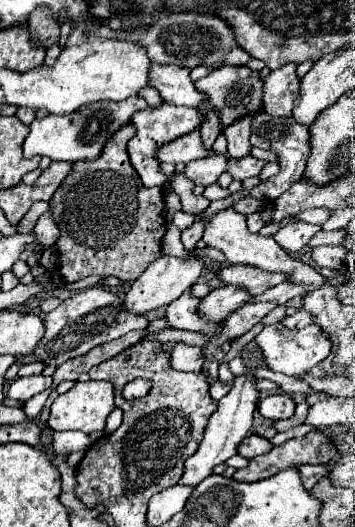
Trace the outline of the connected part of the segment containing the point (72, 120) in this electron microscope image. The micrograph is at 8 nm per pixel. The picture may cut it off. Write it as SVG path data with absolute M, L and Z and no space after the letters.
M132 97L124 101L96 101L90 107L76 111L74 115L46 115L44 119L34 119L30 125L30 133L24 141L24 157L50 157L52 161L86 161L98 159L108 139L124 125L130 123L136 111L142 111L148 103L142 97Z

